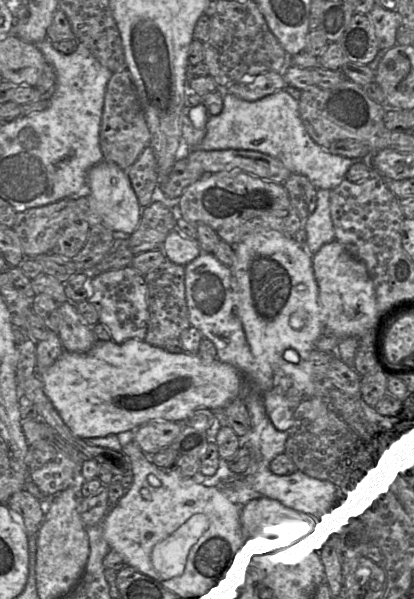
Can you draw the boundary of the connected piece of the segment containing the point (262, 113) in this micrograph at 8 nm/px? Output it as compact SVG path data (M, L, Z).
M279 90L257 101L248 102L234 94L227 93L223 96L223 109L217 116L209 116L206 126L206 134L198 150L253 150L267 154L280 160L293 174L305 176L317 189L317 204L314 212L304 220L304 229L307 234L307 246L310 255L314 255L324 244L335 240L334 226L330 214L330 191L337 187L346 176L348 169L357 162L364 162L371 167L369 159L350 159L332 154L328 149L317 145L307 133L299 114L299 104L286 91Z

